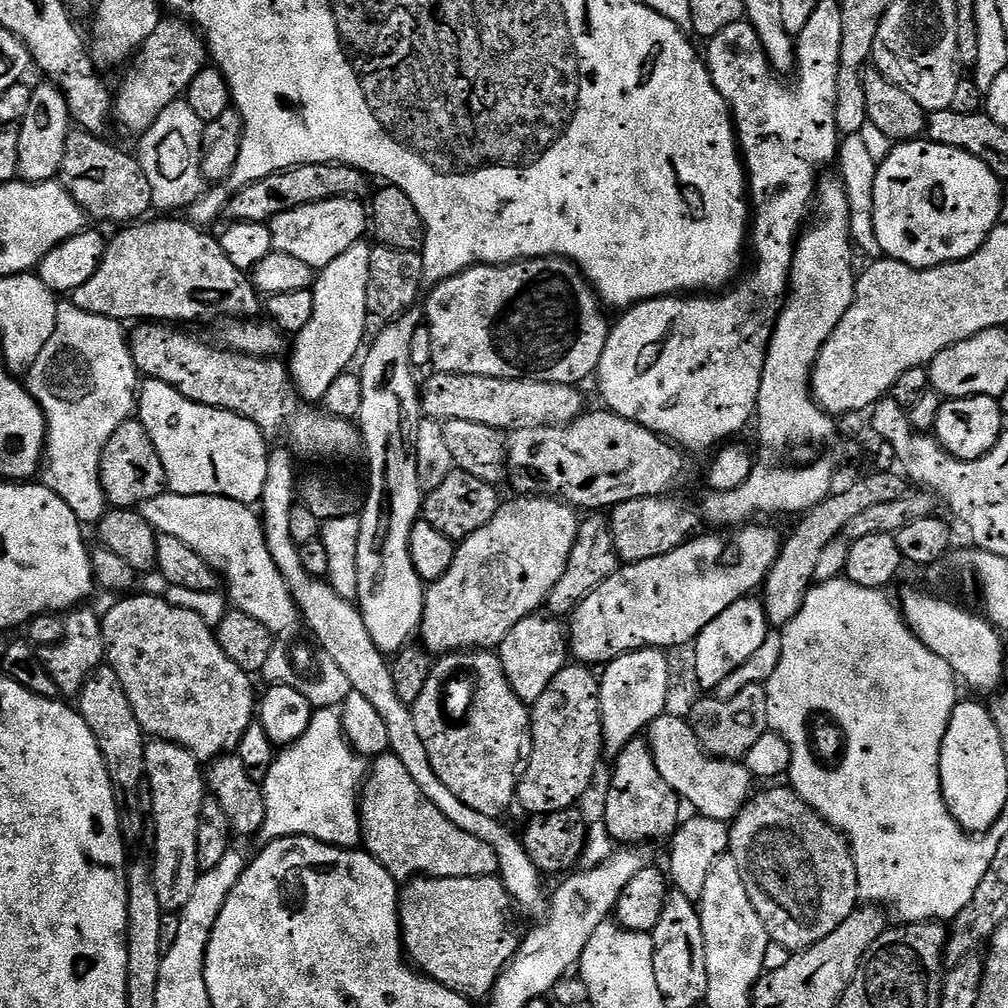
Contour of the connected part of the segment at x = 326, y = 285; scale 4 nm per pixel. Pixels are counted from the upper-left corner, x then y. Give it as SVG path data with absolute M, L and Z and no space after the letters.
M368 242L355 244L346 250L346 254L342 254L342 258L334 258L334 262L330 262L330 266L319 269L316 277L316 283L311 289L312 297L314 298L314 314L310 316L310 323L306 326L306 330L295 333L293 342L290 344L290 352L292 348L292 360L290 359L290 371L292 374L292 382L296 385L296 391L299 392L301 400L305 402L320 402L323 401L326 390L330 390L330 386L334 382L334 378L338 378L343 372L349 371L353 367L352 359L361 355L364 344L364 331L368 328L368 320L370 321L370 313L368 310L368 283L370 282L370 258L372 257L373 245Z

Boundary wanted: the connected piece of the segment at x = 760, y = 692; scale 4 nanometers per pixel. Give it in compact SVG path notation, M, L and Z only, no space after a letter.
M755 684L754 686L746 686L746 690L742 690L729 700L717 700L715 698L700 700L692 708L690 723L694 734L698 737L704 751L709 756L714 756L718 760L743 761L747 757L749 750L754 746L754 742L758 742L758 738L762 738L762 734L769 731L768 689L764 684Z

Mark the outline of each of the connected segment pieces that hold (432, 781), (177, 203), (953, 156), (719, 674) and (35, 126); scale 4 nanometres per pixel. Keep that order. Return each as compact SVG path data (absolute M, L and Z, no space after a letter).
M287 447L284 448L275 448L271 449L269 458L268 458L268 469L266 470L266 486L262 490L262 494L260 495L260 499L258 501L258 508L259 511L262 513L262 523L264 525L264 537L266 538L266 546L270 550L270 558L274 558L274 566L278 566L278 570L282 574L282 578L286 582L286 586L290 590L290 594L294 598L294 602L296 603L297 608L300 610L300 615L302 617L303 623L306 625L308 623L308 628L310 631L316 635L316 640L318 643L324 647L323 655L327 657L327 659L332 660L334 662L334 666L338 666L338 670L342 670L342 674L346 674L346 679L350 682L350 686L352 687L353 692L357 692L358 694L363 694L364 697L374 705L374 710L378 710L378 714L382 717L382 722L386 722L386 730L390 733L390 752L391 755L394 755L398 758L398 762L402 762L402 764L406 767L406 770L410 773L410 778L414 779L414 782L417 783L418 788L422 791L422 794L425 795L426 798L430 800L430 802L434 803L434 806L437 806L438 810L442 812L447 818L448 821L453 822L454 826L458 826L460 830L465 830L468 834L470 834L474 838L478 838L479 841L484 842L486 845L490 846L490 850L494 850L494 854L498 858L498 864L500 866L500 871L498 873L500 881L506 886L506 890L508 891L508 895L513 897L515 903L517 905L520 904L522 907L526 908L530 915L537 916L536 918L543 917L545 913L547 913L550 904L549 901L546 899L546 892L544 896L544 880L545 877L540 873L538 870L538 866L534 866L534 862L530 862L530 854L526 854L526 850L524 849L524 842L523 839L519 835L516 836L514 833L511 832L510 829L507 828L506 825L503 823L505 822L503 819L492 817L486 814L478 814L476 810L471 810L470 806L466 806L464 803L460 802L457 797L452 795L451 791L447 789L445 785L443 785L442 780L438 778L438 774L434 772L433 766L430 764L430 754L426 754L426 745L422 743L422 737L419 736L417 728L414 726L414 714L412 713L411 707L406 703L402 702L402 698L398 698L398 686L394 686L394 674L392 673L392 665L386 659L385 653L381 652L378 646L374 646L374 638L370 638L370 630L366 630L366 622L364 621L364 616L360 613L359 607L353 601L350 600L343 600L336 591L330 587L328 584L327 579L312 576L309 572L304 569L304 563L302 562L302 558L300 557L300 545L294 542L294 538L290 538L290 514L298 507L298 480L296 484L296 464L297 461L294 459L293 453L289 451Z
M181 98L162 110L160 117L139 137L138 159L146 174L146 182L150 182L152 206L157 213L179 213L176 212L179 208L187 209L204 195L206 181L200 157L204 150L205 127L198 114L190 110L187 99Z
M927 138L900 142L893 147L889 156L886 157L876 169L874 190L872 191L874 234L878 234L878 246L880 247L881 253L883 253L887 259L897 260L911 268L933 268L934 266L942 266L943 264L949 264L955 260L970 258L970 254L974 254L987 242L988 235L1001 223L1000 209L1002 202L1002 181L994 174L994 170L990 170L990 166L986 166L986 162L974 158L974 154L966 154L966 150L958 150L954 146L936 144L933 140Z
M745 598L722 610L722 614L718 614L718 618L714 618L714 622L710 622L710 626L706 626L706 630L702 630L702 634L694 641L697 682L708 690L722 686L722 682L726 682L726 678L730 678L738 666L754 658L762 642L766 642L769 631L763 599Z
M47 82L40 83L32 88L30 110L26 113L26 118L18 125L20 134L18 142L19 179L25 184L41 184L59 177L60 168L64 165L66 142L70 131L68 103L62 90Z

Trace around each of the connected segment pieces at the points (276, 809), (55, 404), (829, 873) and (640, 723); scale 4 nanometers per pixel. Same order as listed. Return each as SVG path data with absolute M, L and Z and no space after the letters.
M317 708L312 713L312 721L306 730L306 734L294 744L289 744L275 757L275 760L269 770L269 776L262 783L264 789L264 801L266 802L266 822L262 829L262 836L265 841L271 842L280 840L283 836L309 836L315 840L321 840L324 844L333 844L335 848L355 849L361 843L360 835L360 798L362 795L362 781L366 776L365 757L357 756L355 750L348 744L344 737L344 727L340 721L340 712L334 708Z
M64 298L57 303L54 334L42 349L42 354L34 366L26 373L26 387L32 397L40 403L44 417L48 420L48 442L42 465L42 483L79 518L81 525L99 525L105 512L109 511L108 499L104 496L100 481L102 450L110 442L110 434L122 426L122 422L133 419L138 408L138 393L142 387L142 377L132 357L129 333L125 325L114 318L102 318L102 314L86 314L78 310L71 299Z
M780 786L765 787L768 788L765 792L757 791L744 805L744 809L739 812L736 819L731 821L728 830L728 852L734 858L734 862L738 862L742 882L746 882L746 894L750 894L750 902L754 906L754 910L758 910L758 918L762 918L762 922L766 926L769 941L774 944L781 944L782 947L788 949L789 953L795 954L822 942L822 938L834 934L834 930L838 930L838 926L842 926L842 922L846 922L846 918L850 918L850 914L855 912L861 903L860 887L858 886L858 870L852 857L852 849L844 833L827 824L802 797L792 791L791 787L776 787Z
M644 648L619 656L605 665L600 676L599 704L603 722L604 753L614 760L621 750L637 739L649 725L666 711L670 692L670 666L667 653Z

